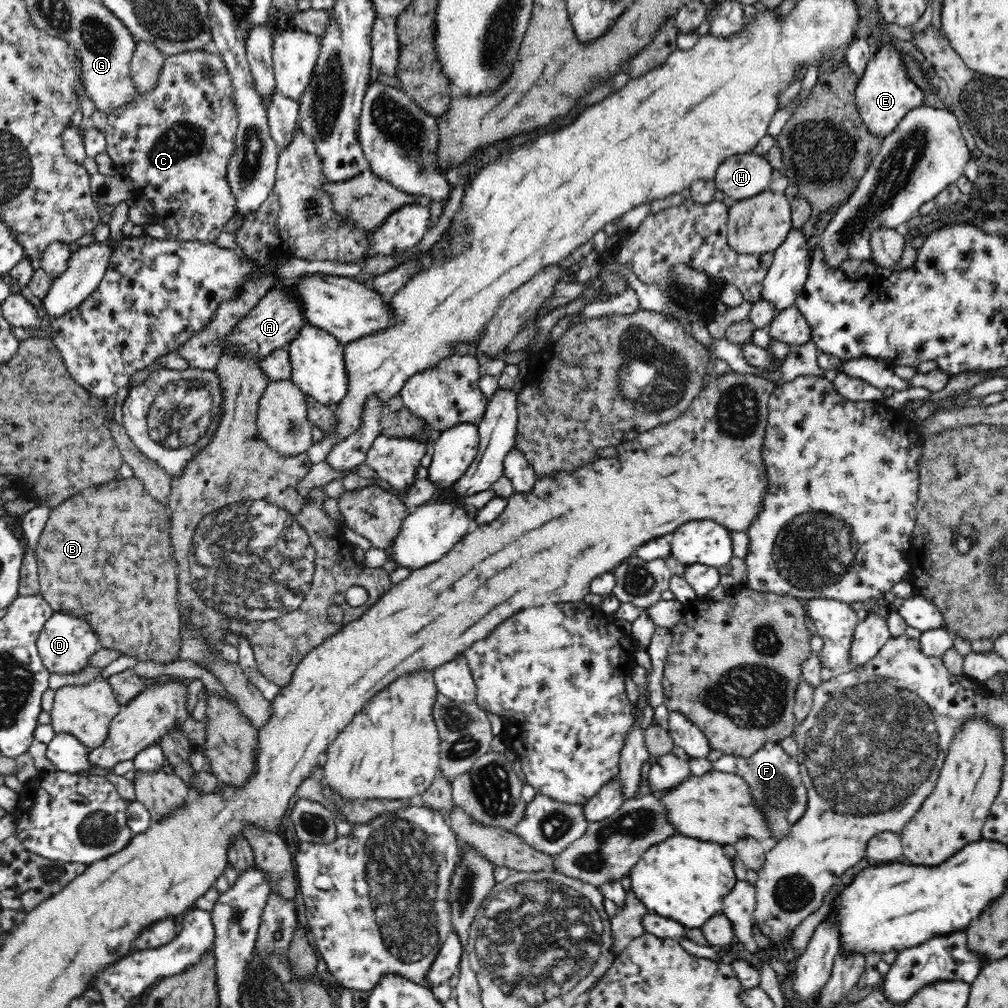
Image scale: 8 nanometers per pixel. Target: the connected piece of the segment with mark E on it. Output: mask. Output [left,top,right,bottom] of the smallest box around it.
[855,44,924,140]

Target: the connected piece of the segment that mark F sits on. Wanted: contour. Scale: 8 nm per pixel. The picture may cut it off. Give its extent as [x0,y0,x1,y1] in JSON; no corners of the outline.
[714,741,807,842]

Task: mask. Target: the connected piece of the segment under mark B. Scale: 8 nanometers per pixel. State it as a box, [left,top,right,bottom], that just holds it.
[35,477,182,663]

